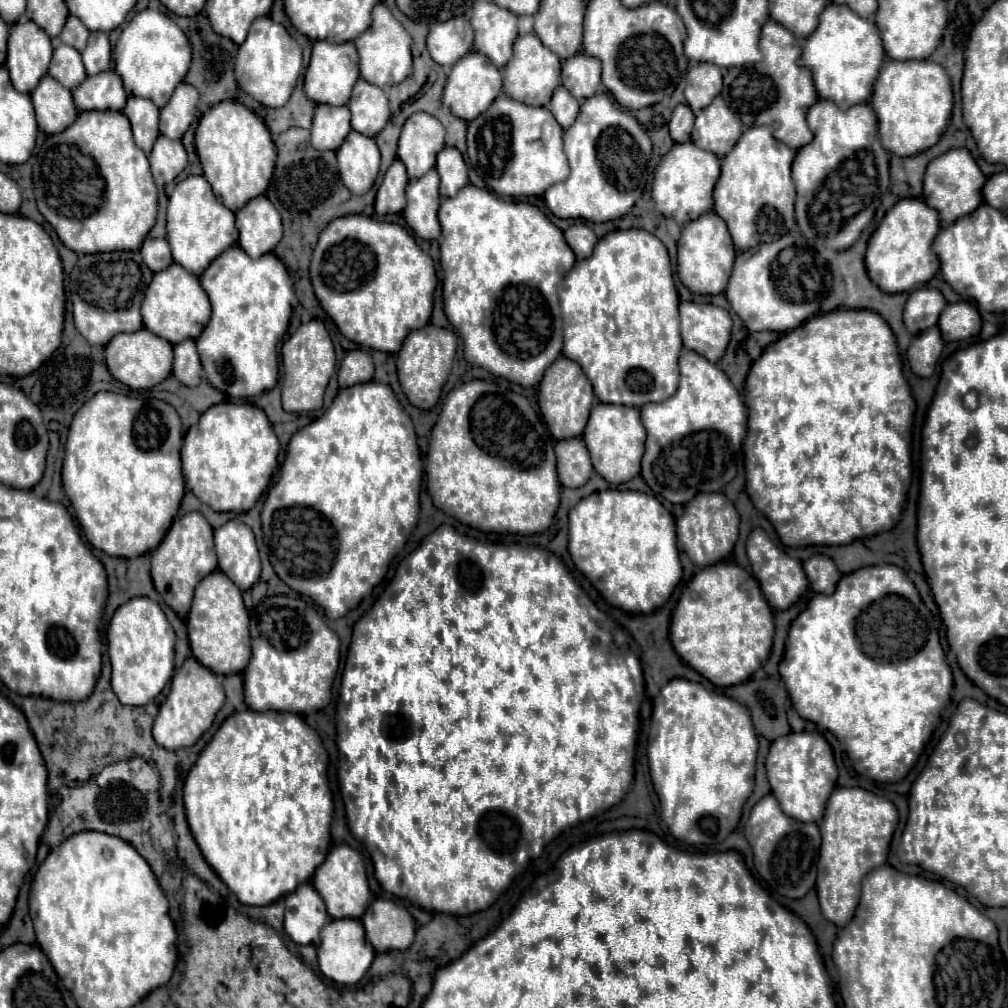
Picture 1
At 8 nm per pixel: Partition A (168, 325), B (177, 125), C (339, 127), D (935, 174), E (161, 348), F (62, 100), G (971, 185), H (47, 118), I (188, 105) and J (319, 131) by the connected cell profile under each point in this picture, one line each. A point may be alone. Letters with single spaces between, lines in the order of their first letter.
A
B I
C J
D G
E
F H

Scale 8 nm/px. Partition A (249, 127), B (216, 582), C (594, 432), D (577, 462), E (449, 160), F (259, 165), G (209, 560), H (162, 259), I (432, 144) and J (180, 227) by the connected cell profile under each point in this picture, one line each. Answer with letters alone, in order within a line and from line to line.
A F
B
C
D
E
G
H
I
J

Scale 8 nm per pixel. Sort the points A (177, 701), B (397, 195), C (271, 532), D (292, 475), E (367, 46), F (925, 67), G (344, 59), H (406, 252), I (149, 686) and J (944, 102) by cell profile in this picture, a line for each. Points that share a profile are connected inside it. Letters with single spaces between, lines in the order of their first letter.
A
B
C D
E
F J
G
H
I

